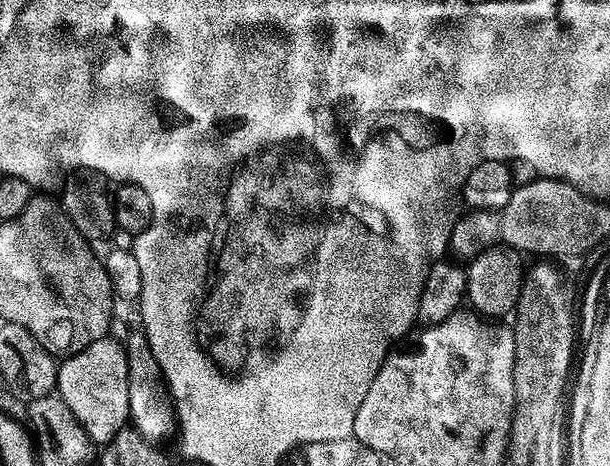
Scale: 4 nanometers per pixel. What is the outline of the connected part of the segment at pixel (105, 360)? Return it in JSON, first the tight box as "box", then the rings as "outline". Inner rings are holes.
{"box":[56,336,130,444],"outline":[[[106,336],[87,344],[83,352],[69,355],[57,367],[56,393],[75,412],[75,420],[83,424],[94,444],[108,444],[130,421],[124,345],[117,338]]]}

